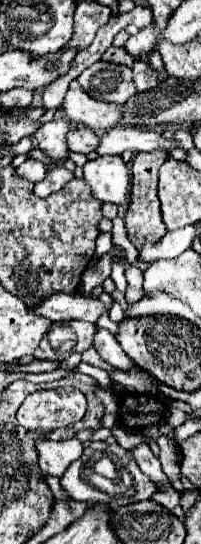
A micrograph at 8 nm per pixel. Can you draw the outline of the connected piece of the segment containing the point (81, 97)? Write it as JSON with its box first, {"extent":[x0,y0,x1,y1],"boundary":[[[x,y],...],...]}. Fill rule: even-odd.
{"extent":[62,79,124,133],"boundary":[[[76,79],[70,83],[62,107],[64,107],[64,113],[66,113],[68,121],[82,123],[96,133],[104,133],[104,131],[120,125],[120,119],[124,115],[122,105],[92,99],[80,87],[80,83]]]}

